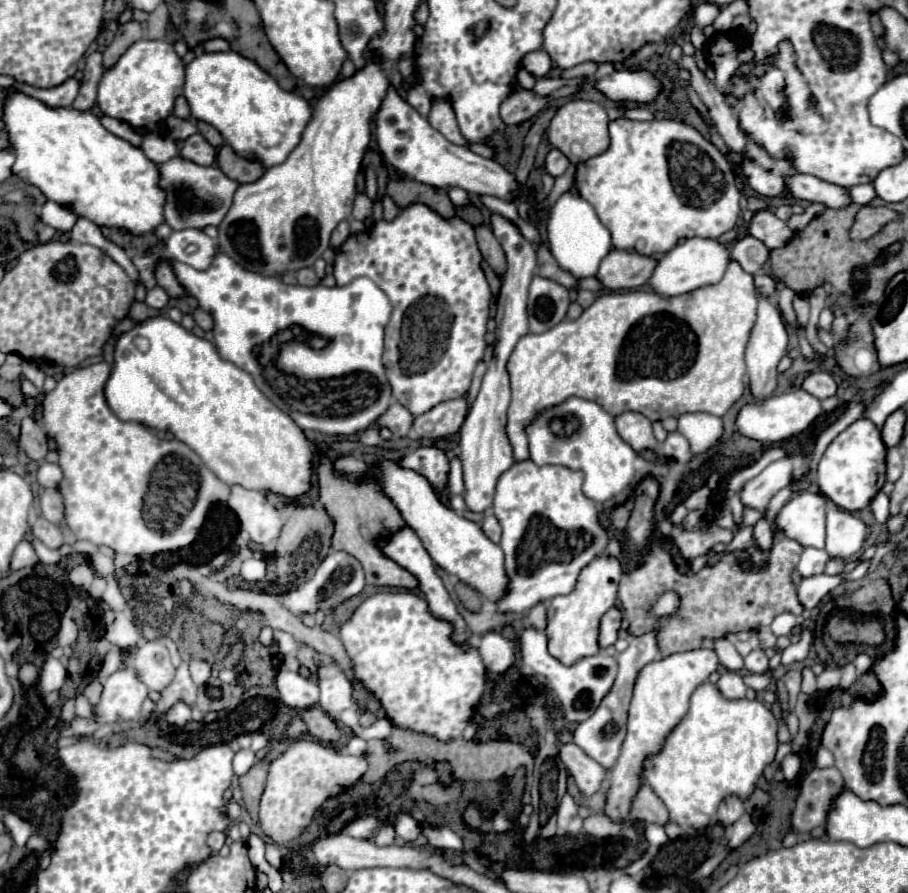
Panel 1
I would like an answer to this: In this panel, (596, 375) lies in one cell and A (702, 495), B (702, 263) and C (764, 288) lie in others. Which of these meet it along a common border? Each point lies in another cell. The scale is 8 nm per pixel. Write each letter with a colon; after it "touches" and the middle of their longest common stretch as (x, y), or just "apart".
A: apart
B: touches (692, 290)
C: touches (755, 287)

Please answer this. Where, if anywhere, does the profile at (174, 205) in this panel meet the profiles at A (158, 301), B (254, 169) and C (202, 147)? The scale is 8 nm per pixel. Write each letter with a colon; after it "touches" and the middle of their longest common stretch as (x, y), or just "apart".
A: apart
B: touches (225, 174)
C: touches (194, 162)

